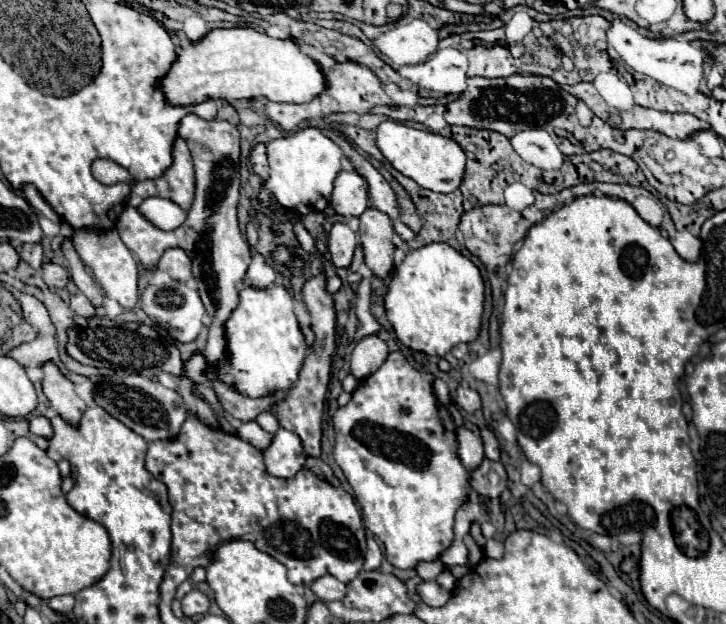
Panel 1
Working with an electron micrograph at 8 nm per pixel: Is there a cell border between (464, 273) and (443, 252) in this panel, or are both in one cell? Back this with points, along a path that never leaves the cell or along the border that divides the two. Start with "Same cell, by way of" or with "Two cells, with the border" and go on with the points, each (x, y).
Same cell, by way of (454, 261)

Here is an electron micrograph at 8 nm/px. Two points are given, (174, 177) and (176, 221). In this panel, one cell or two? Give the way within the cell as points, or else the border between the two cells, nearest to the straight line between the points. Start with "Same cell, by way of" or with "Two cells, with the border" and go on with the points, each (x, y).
Two cells, with the border (136, 207), (139, 207), (147, 198), (159, 197), (171, 200), (171, 202), (180, 206), (184, 211), (187, 211)

